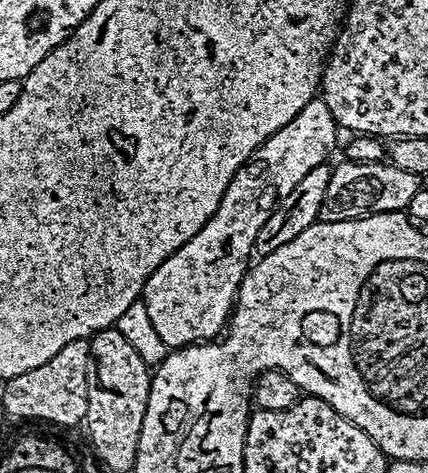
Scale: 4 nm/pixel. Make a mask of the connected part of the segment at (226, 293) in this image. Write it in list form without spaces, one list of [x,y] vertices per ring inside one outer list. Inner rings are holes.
[[[314,98],[306,102],[306,106],[302,106],[302,110],[298,110],[298,114],[294,114],[294,118],[290,118],[282,130],[266,138],[264,144],[259,144],[252,151],[252,157],[234,174],[218,210],[208,219],[206,226],[202,226],[202,230],[198,230],[190,242],[186,242],[177,252],[170,254],[170,258],[161,262],[154,274],[150,274],[144,283],[142,299],[146,314],[150,314],[154,331],[158,333],[158,338],[162,338],[162,342],[166,342],[169,350],[215,340],[225,331],[236,296],[240,293],[240,284],[250,267],[248,255],[253,255],[258,230],[262,230],[266,218],[270,218],[279,200],[286,198],[286,194],[290,194],[290,190],[294,190],[294,186],[298,186],[298,182],[302,182],[303,176],[310,174],[314,166],[329,159],[328,155],[336,144],[336,132],[338,133],[336,119],[330,114],[324,99]]]

